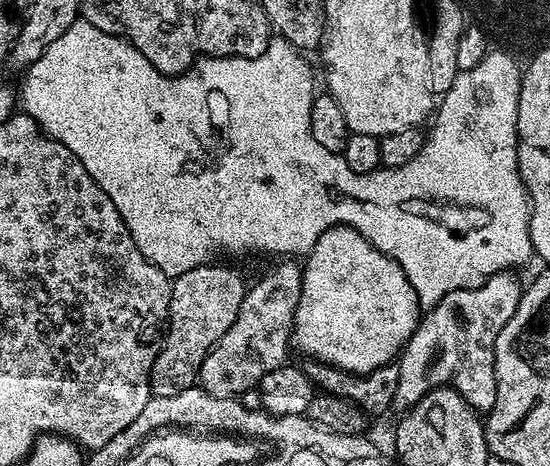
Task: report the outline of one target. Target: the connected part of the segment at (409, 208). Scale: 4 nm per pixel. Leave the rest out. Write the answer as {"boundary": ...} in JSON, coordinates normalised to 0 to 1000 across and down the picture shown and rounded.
{"boundary":[[[149,36],[140,39],[136,49],[127,54],[127,62],[120,62],[120,71],[113,71],[113,79],[105,79],[105,88],[98,88],[98,97],[91,97],[91,105],[84,105],[84,114],[76,114],[76,122],[69,122],[69,131],[62,131],[62,139],[49,146],[47,159],[42,163],[44,189],[38,185],[33,195],[33,212],[40,223],[42,245],[53,247],[65,255],[65,264],[78,277],[85,290],[104,298],[113,311],[120,311],[120,320],[127,320],[127,328],[135,328],[135,337],[142,337],[142,345],[149,345],[149,354],[156,363],[156,371],[164,371],[164,380],[171,380],[171,388],[185,406],[185,414],[193,414],[193,423],[200,423],[200,431],[207,431],[207,448],[215,448],[215,457],[222,466],[222,474],[229,483],[229,491],[236,491],[236,509],[244,509],[244,526],[251,526],[251,543],[258,543],[258,552],[265,552],[284,573],[295,577],[295,586],[302,586],[309,594],[318,594],[338,586],[355,573],[369,573],[380,562],[384,547],[393,547],[398,539],[475,539],[480,547],[509,547],[502,552],[553,552],[562,539],[571,534],[571,526],[578,517],[578,509],[585,509],[585,500],[593,500],[604,487],[640,487],[651,500],[658,500],[658,509],[665,509],[665,517],[673,517],[678,530],[684,530],[695,543],[702,543],[702,552],[709,552],[716,560],[724,560],[724,569],[738,586],[738,594],[756,622],[756,635],[764,646],[765,661],[776,663],[796,655],[796,646],[804,646],[804,637],[811,637],[811,629],[831,624],[833,620],[855,620],[856,616],[875,616],[880,605],[891,594],[898,594],[915,582],[931,582],[945,573],[951,564],[969,562],[971,541],[967,534],[967,519],[964,517],[964,466],[967,464],[967,440],[960,431],[960,408],[953,403],[953,391],[945,378],[942,363],[942,208],[945,206],[945,172],[949,167],[947,137],[938,137],[938,127],[931,118],[922,118],[916,109],[902,109],[902,105],[889,107],[887,118],[869,139],[862,139],[862,148],[847,148],[845,152],[831,152],[825,182],[818,182],[818,191],[798,215],[796,227],[789,238],[789,258],[793,266],[785,273],[785,283],[780,279],[771,294],[771,309],[760,330],[745,345],[738,345],[738,354],[729,358],[693,358],[689,367],[675,367],[673,371],[644,371],[644,363],[636,363],[636,354],[629,354],[624,330],[600,328],[589,313],[578,311],[578,303],[571,303],[571,294],[564,285],[564,225],[571,210],[571,193],[567,195],[567,144],[558,135],[555,120],[538,103],[527,97],[527,88],[507,79],[496,79],[487,92],[487,101],[469,122],[449,127],[447,122],[433,122],[431,118],[387,118],[384,122],[365,122],[327,161],[315,161],[311,165],[296,161],[287,148],[280,148],[280,139],[273,139],[273,131],[265,131],[265,122],[258,122],[258,114],[231,84],[202,75],[200,71],[185,71],[185,62],[171,62],[171,54],[164,54]]]}

